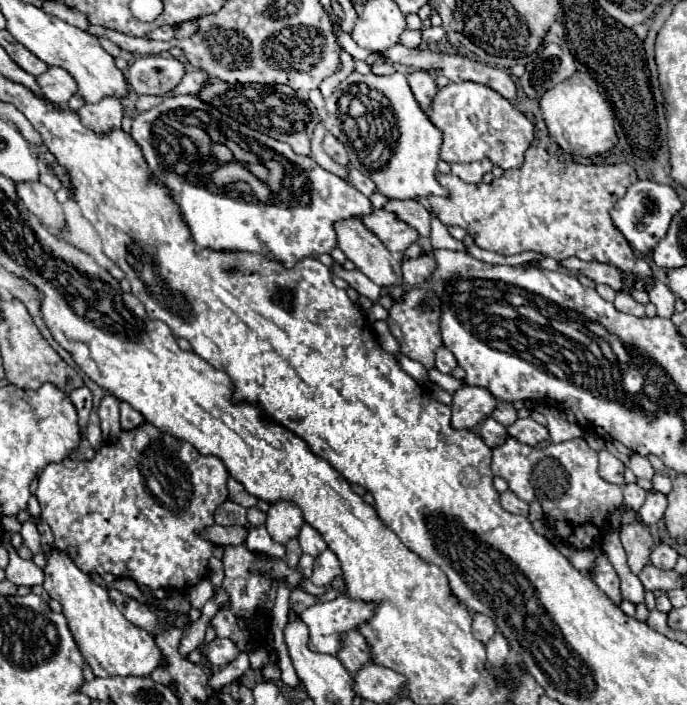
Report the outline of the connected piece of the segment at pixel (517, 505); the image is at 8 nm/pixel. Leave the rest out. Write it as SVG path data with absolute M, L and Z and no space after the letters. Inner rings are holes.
M506 490L506 492L500 492L500 504L504 510L512 512L512 514L522 514L522 516L528 516L528 504L518 500L518 496L512 492L512 490Z

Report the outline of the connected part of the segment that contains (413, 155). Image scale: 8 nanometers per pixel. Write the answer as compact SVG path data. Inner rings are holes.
M352 72L334 92L334 96L326 102L326 110L326 130L346 146L350 164L364 176L368 176L376 184L376 190L380 194L384 194L390 200L450 196L448 190L442 188L436 180L442 132L430 122L430 118L418 106L404 74L394 72L392 76L362 76L358 72ZM342 96L354 96L366 106L370 126L368 136L362 136L356 118L342 110Z

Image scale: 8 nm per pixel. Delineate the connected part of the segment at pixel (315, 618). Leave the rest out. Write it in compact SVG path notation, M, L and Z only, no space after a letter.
M338 594L334 600L326 600L326 602L316 602L314 606L306 608L300 618L302 622L310 628L310 650L314 652L324 652L324 654L332 654L336 656L338 650L342 648L342 636L350 630L358 630L362 624L366 624L376 610L376 602L362 602L362 600L354 600L348 594Z

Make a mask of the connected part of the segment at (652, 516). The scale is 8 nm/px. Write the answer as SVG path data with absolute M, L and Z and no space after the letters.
M648 494L646 496L646 502L642 504L642 508L638 510L638 516L642 520L642 524L646 526L654 526L656 522L662 520L664 516L664 510L666 510L666 496L664 494Z

